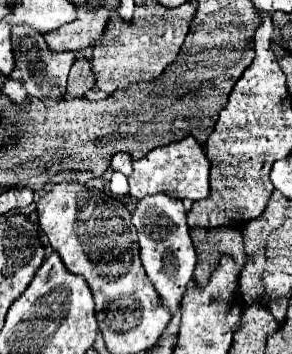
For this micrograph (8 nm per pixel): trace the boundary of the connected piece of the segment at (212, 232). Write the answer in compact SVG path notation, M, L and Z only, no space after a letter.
M217 227L217 229L191 229L191 239L193 239L193 245L197 249L197 267L195 267L195 283L197 285L207 285L211 273L215 271L215 265L219 265L221 257L223 255L229 255L235 259L235 263L239 265L239 271L243 269L243 265L249 263L249 257L245 253L245 247L243 247L243 237L237 229L233 227Z

